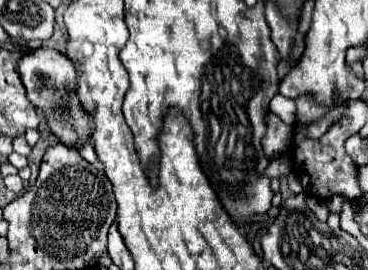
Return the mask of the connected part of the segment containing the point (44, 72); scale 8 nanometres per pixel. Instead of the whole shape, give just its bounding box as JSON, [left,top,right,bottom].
[16,48,92,148]

